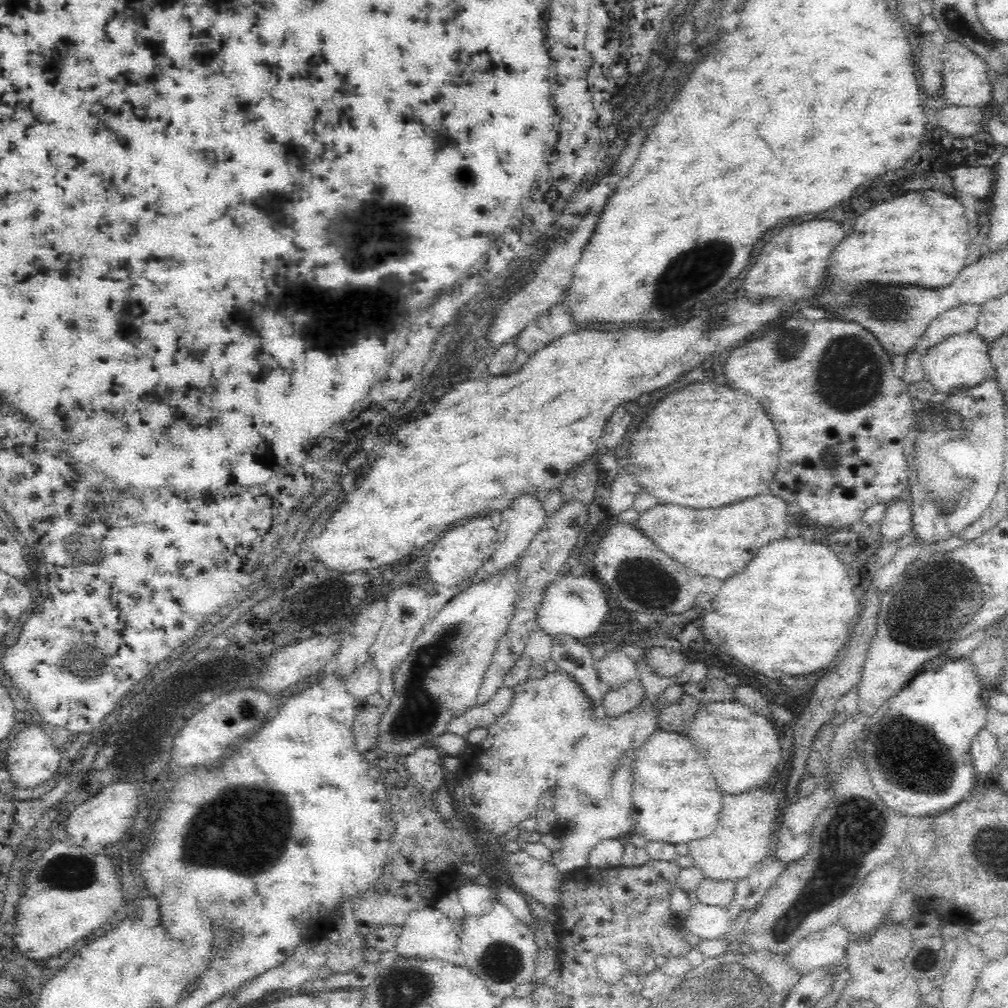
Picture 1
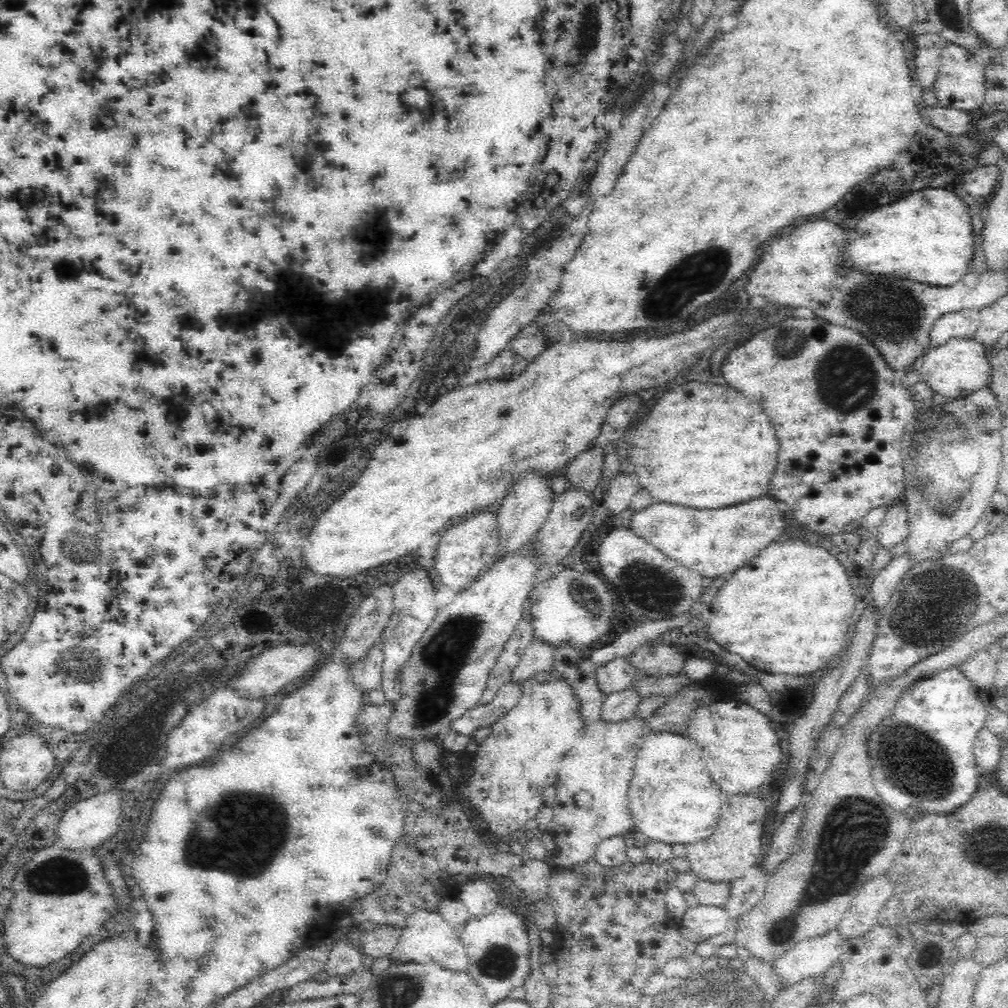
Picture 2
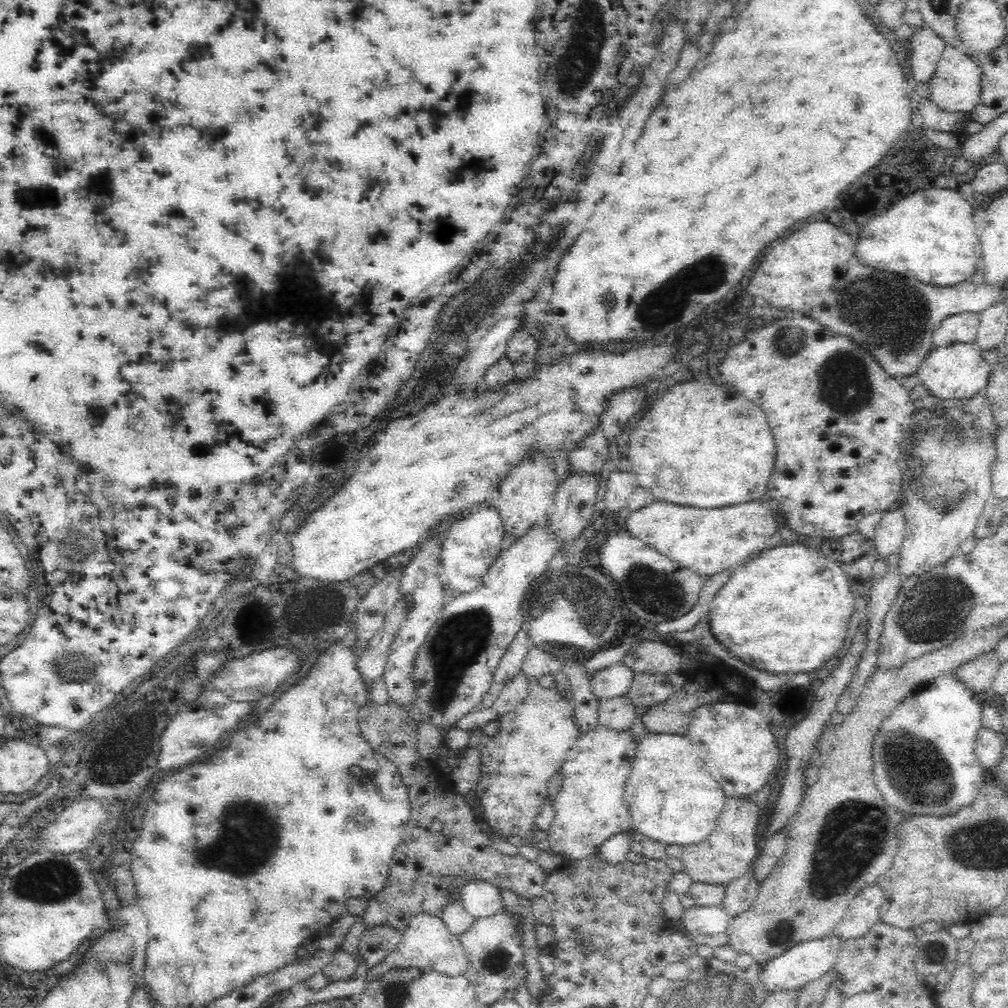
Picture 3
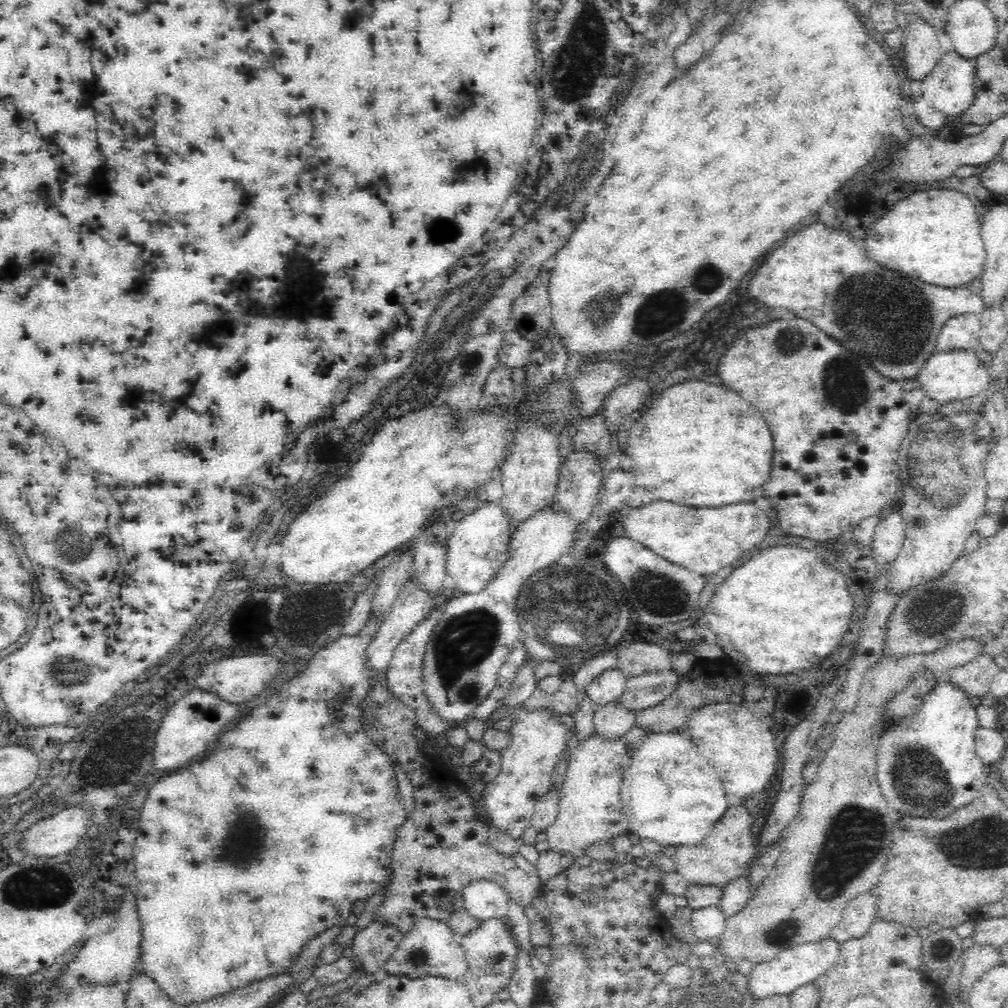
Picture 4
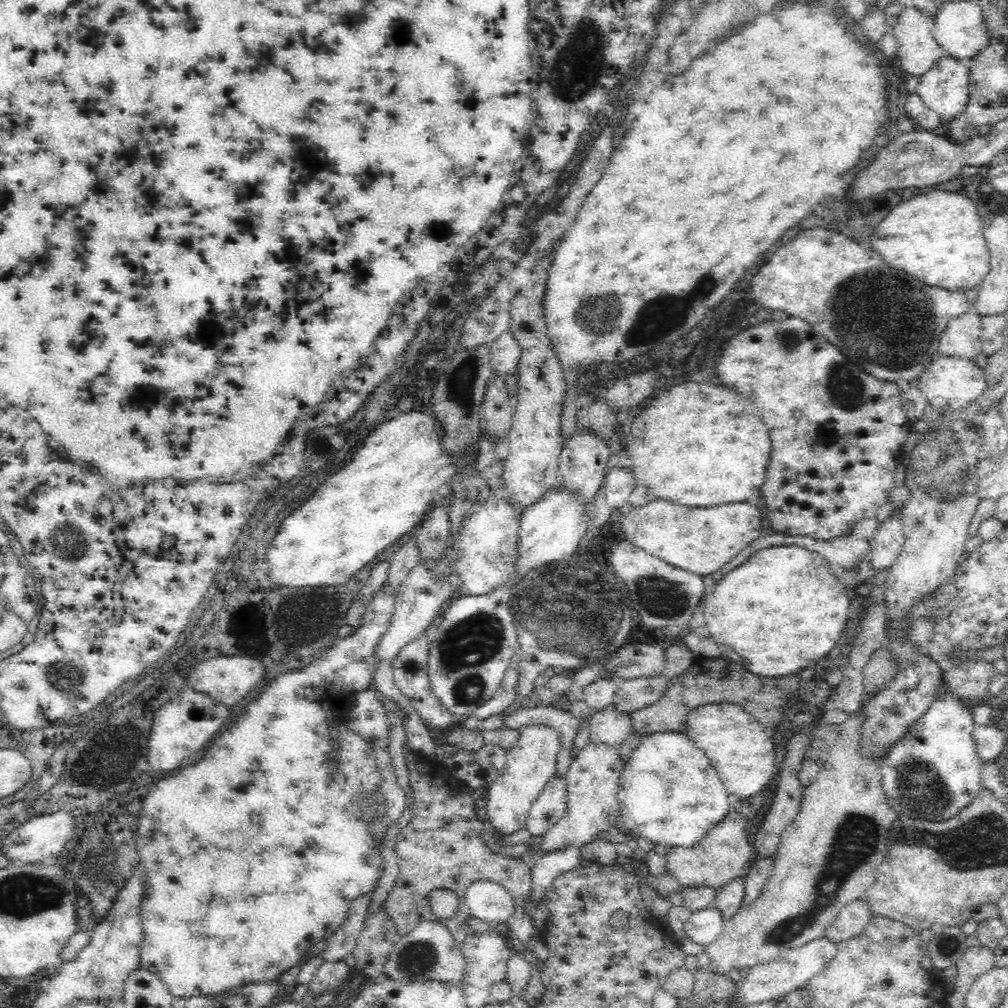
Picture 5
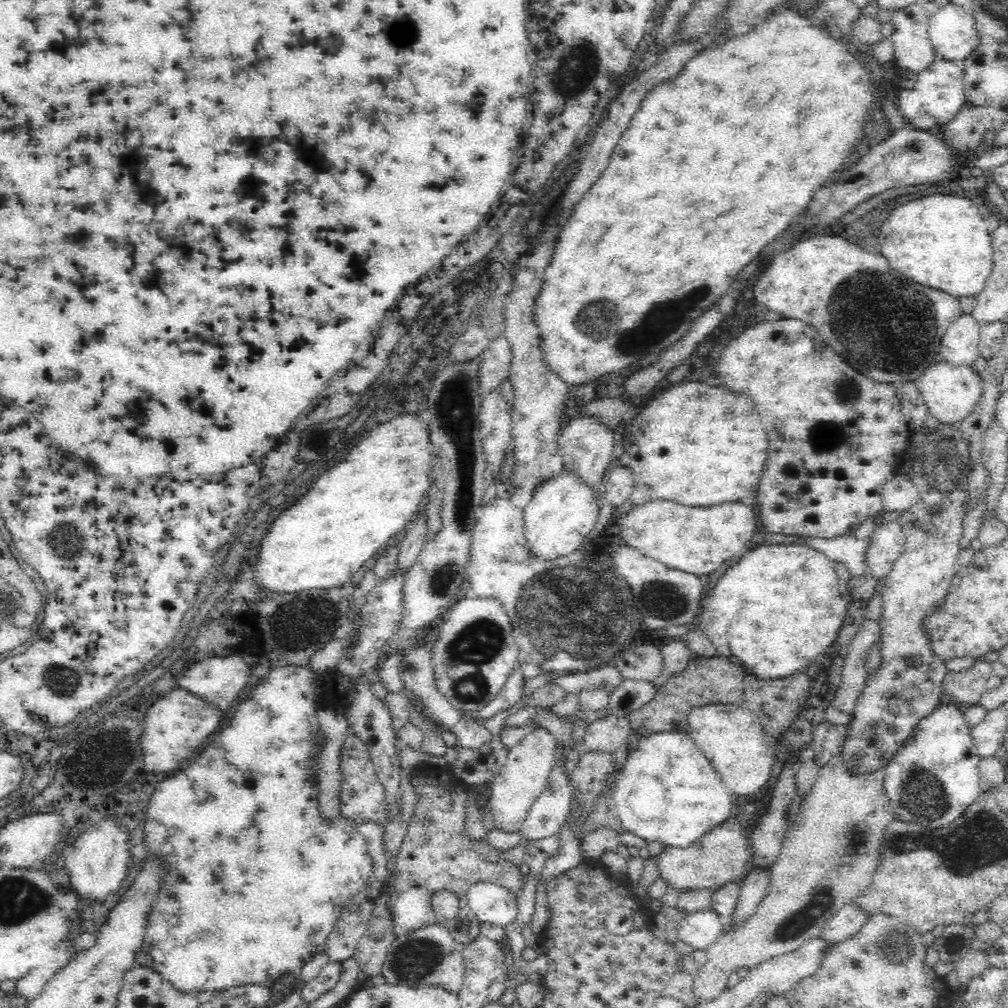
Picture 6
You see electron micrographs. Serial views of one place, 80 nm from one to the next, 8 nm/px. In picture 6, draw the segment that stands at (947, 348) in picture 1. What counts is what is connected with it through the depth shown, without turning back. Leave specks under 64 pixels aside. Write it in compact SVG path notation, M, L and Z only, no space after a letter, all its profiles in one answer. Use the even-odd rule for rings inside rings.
M937 359L915 381L930 414L942 421L960 422L971 414L983 394L982 377L970 365Z

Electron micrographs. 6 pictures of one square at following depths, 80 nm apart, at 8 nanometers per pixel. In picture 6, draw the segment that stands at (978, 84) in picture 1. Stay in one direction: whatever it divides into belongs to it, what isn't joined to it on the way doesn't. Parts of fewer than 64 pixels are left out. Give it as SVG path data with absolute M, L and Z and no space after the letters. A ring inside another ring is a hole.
M938 56L925 71L920 72L913 87L922 96L922 102L924 102L928 113L934 116L937 122L936 129L951 122L966 103L963 66L958 62L946 60L944 57Z

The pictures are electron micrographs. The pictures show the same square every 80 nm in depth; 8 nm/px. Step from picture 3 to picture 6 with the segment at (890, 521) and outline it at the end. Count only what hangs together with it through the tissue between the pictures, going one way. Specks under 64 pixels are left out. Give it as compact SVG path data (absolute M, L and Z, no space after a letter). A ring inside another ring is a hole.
M898 521L881 522L872 534L865 554L865 565L876 579L884 579L904 552L905 534Z

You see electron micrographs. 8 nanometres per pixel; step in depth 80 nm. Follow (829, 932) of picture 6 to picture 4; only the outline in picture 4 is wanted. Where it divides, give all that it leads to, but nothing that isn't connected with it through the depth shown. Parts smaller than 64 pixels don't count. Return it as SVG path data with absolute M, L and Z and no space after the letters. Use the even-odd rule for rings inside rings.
M874 890L864 891L846 905L840 922L831 930L831 937L843 943L864 936L878 920L877 910L878 897L874 895Z

